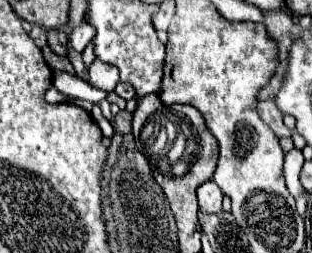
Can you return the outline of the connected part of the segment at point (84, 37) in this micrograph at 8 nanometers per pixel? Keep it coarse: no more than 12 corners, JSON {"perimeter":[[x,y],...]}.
{"perimeter":[[87,19],[69,35],[71,49],[81,53],[93,37],[95,27]]}

